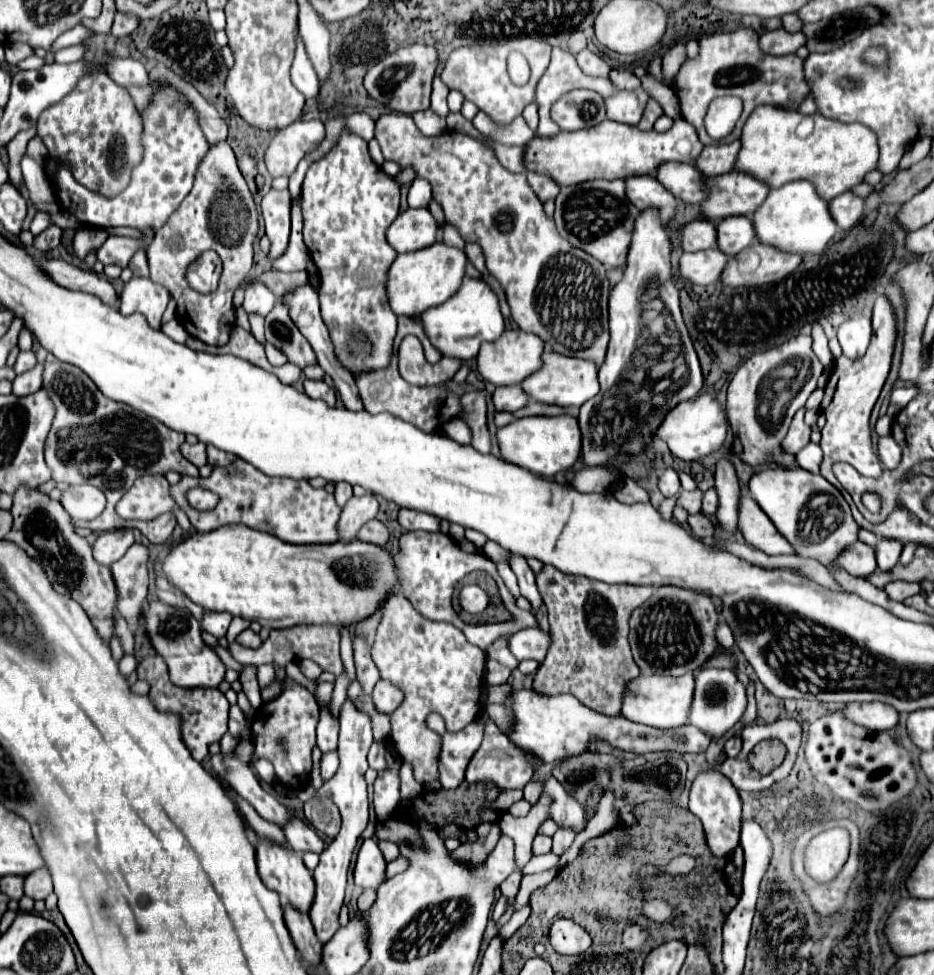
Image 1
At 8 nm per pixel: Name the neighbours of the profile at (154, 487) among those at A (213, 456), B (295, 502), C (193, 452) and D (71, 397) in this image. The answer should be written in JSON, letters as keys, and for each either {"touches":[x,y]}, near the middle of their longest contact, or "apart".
{"A":"apart","B":{"touches":[180,507]},"C":"apart","D":{"touches":[130,488]}}

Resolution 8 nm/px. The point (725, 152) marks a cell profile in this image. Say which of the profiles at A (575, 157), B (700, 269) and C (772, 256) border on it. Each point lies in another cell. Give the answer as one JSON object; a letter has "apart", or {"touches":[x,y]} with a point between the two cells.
{"A":{"touches":[700,155]},"B":"apart","C":"apart"}

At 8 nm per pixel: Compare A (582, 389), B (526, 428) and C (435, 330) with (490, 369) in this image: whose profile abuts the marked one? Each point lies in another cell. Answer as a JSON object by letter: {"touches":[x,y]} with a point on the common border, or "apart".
{"A":{"touches":[540,367]},"B":"apart","C":{"touches":[488,341]}}

